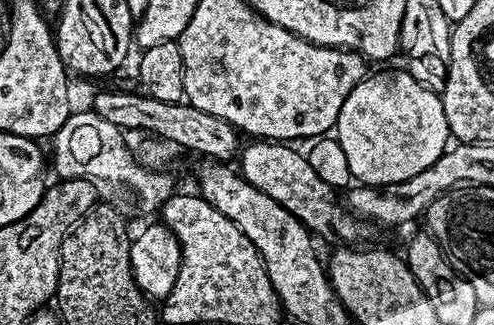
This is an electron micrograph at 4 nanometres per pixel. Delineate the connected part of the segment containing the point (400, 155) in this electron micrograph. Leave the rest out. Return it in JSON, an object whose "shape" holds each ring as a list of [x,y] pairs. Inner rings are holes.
{"shape":[[[407,69],[384,70],[365,75],[346,98],[334,127],[335,137],[349,161],[353,179],[366,186],[389,186],[424,172],[441,158],[450,144],[443,97],[418,81]]]}

